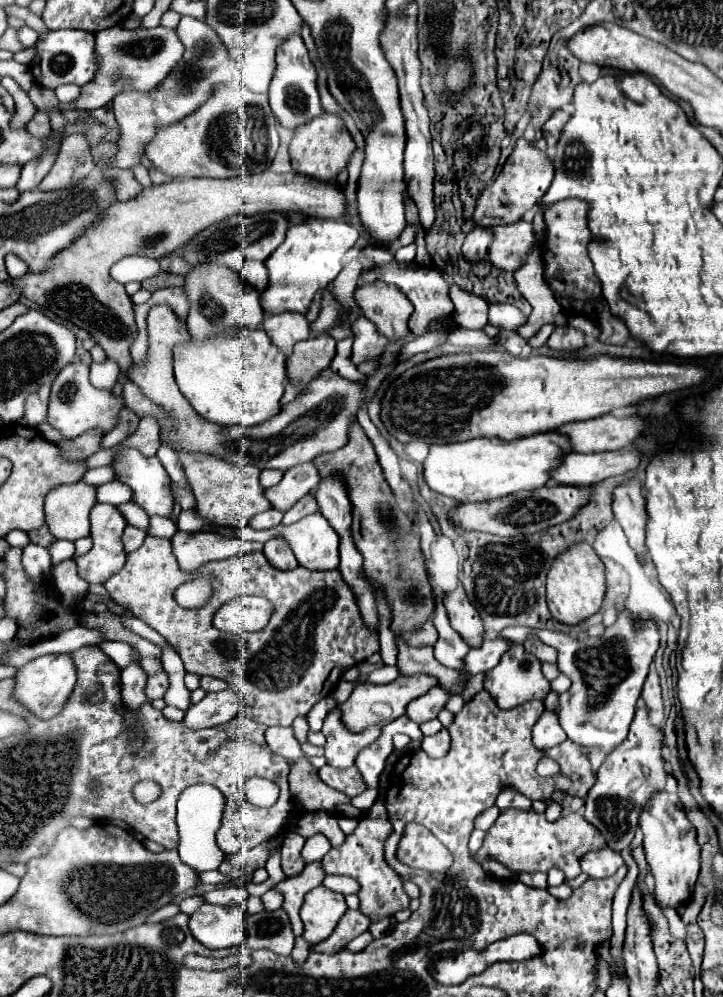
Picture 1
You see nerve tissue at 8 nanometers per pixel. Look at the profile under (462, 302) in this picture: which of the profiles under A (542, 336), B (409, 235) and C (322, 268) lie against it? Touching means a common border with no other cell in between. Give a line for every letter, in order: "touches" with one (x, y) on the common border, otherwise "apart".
A: apart
B: apart
C: apart

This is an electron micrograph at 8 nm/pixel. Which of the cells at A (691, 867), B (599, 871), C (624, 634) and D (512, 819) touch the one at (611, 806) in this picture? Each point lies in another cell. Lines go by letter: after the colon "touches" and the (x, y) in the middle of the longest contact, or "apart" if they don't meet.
A: touches (646, 806)
B: touches (613, 848)
C: touches (627, 732)
D: touches (595, 827)

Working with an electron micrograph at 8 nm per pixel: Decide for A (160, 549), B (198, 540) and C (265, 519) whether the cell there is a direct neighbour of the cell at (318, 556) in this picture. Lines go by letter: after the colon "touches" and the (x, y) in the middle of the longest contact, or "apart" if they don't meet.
A: touches (316, 570)
B: touches (251, 540)
C: touches (263, 529)

